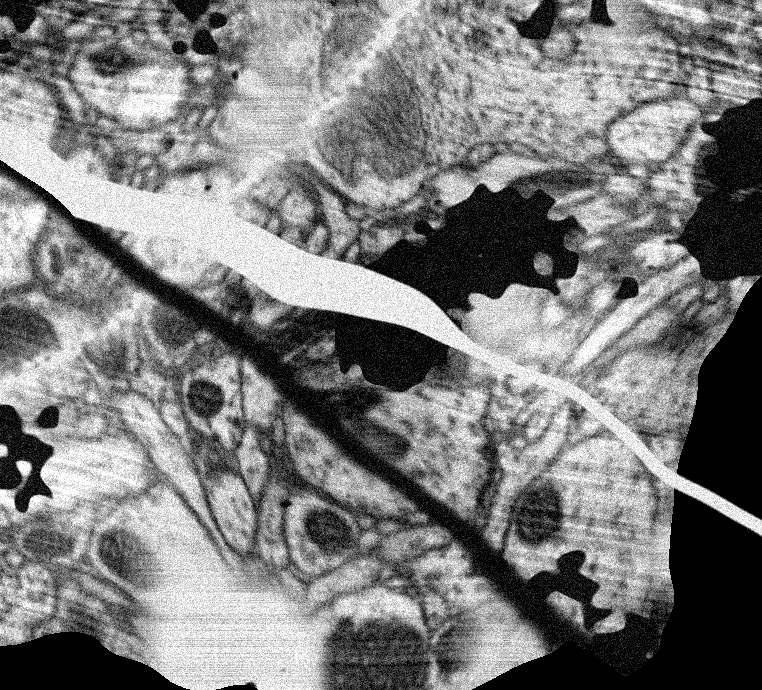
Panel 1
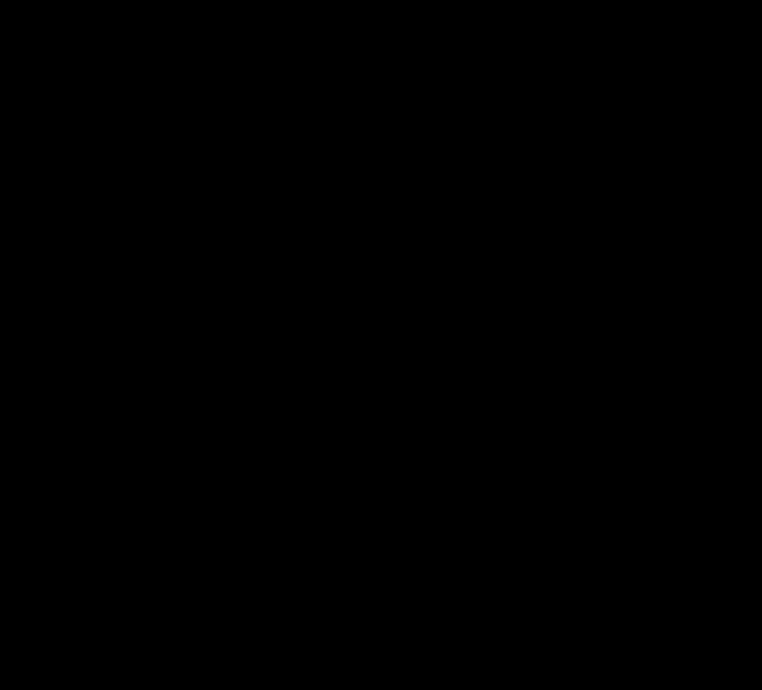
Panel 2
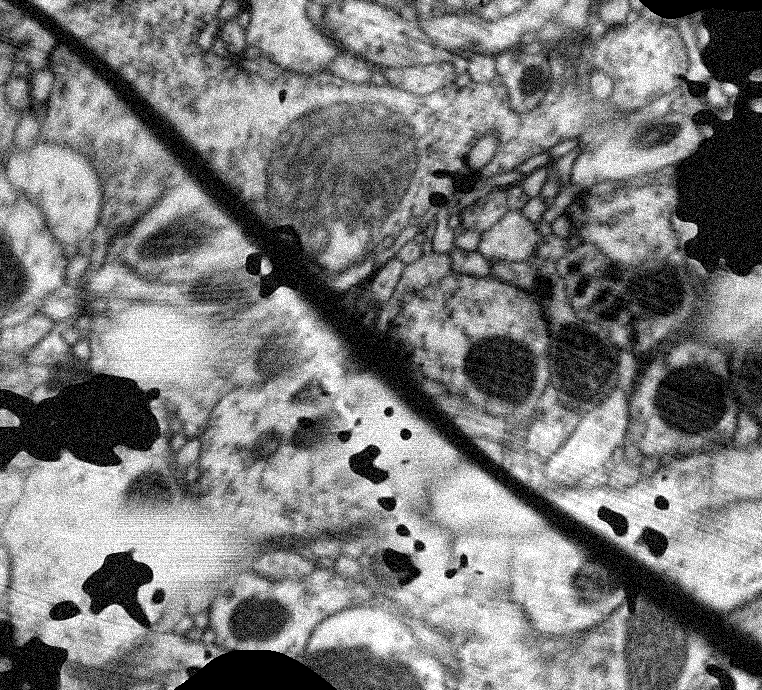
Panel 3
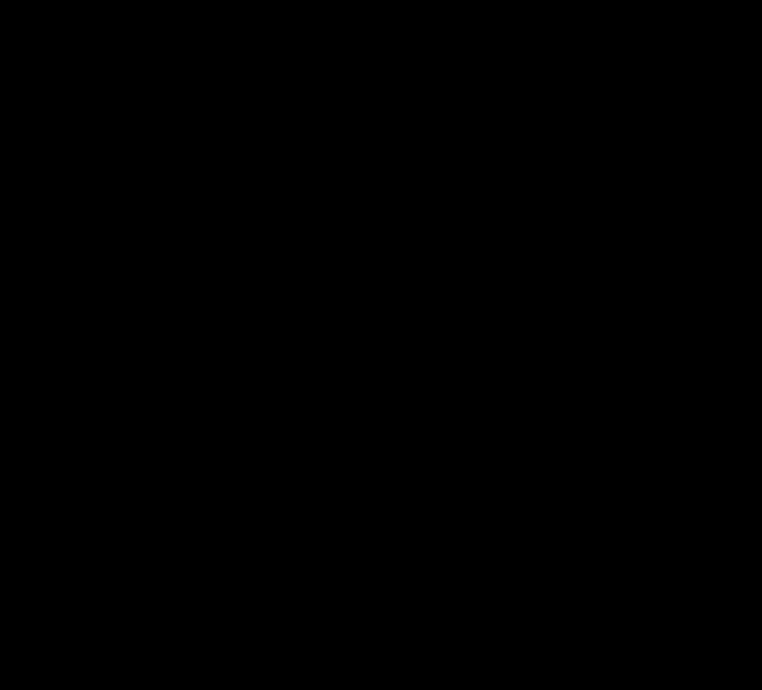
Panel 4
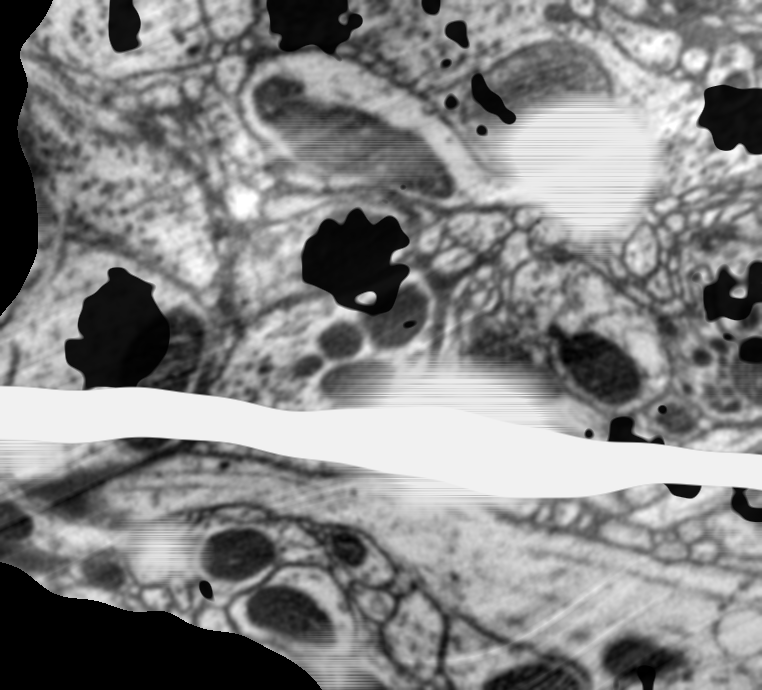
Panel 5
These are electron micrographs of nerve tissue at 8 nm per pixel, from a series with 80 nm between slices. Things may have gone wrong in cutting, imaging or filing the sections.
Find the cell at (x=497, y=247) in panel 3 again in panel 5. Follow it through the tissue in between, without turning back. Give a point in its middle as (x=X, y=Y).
(x=640, y=257)

